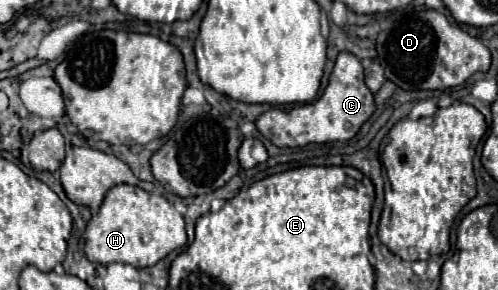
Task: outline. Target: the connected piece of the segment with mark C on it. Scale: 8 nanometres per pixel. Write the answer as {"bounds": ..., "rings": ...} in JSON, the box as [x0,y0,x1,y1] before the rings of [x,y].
{"bounds":[256,51,376,147],"rings":[[[342,51],[336,59],[330,83],[324,89],[322,97],[312,103],[296,105],[290,111],[270,109],[256,119],[256,129],[278,147],[302,147],[308,143],[330,143],[330,141],[348,141],[376,111],[374,95],[364,83],[364,69],[356,55]]]}

